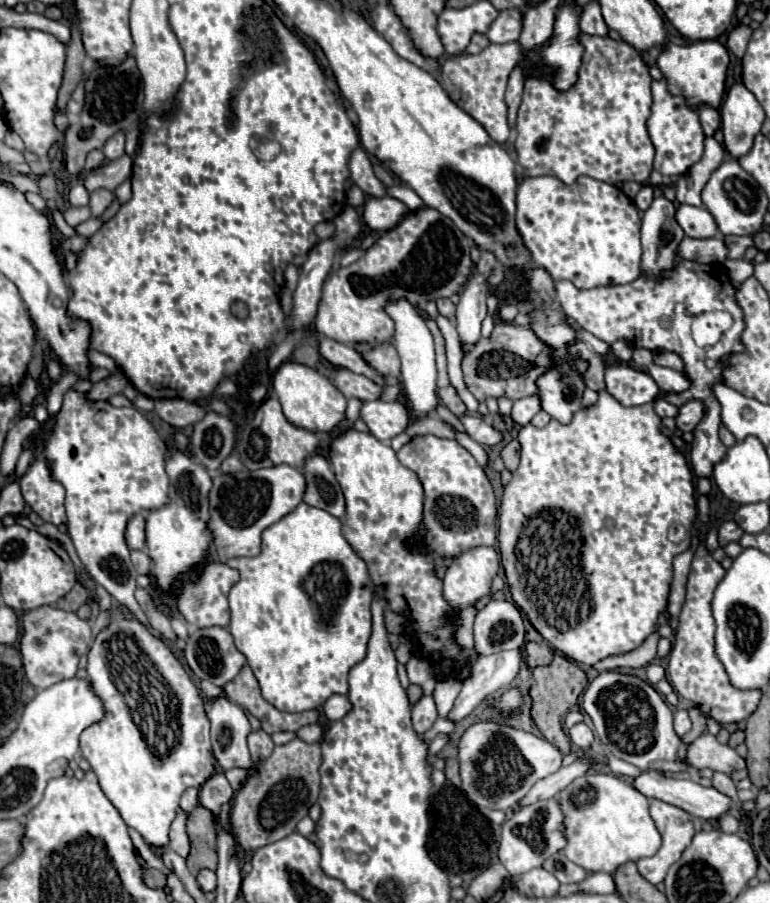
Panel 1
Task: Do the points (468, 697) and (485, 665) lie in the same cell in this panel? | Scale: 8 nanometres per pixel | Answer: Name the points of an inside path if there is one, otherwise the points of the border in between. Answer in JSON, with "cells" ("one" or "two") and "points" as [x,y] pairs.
{"cells":"one","points":[[483,676]]}

